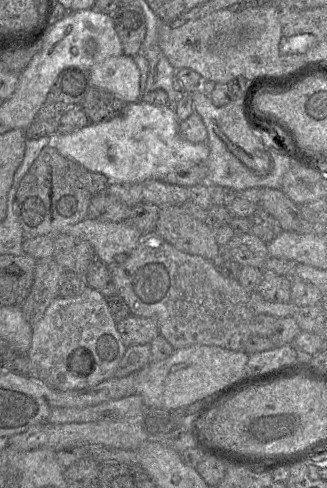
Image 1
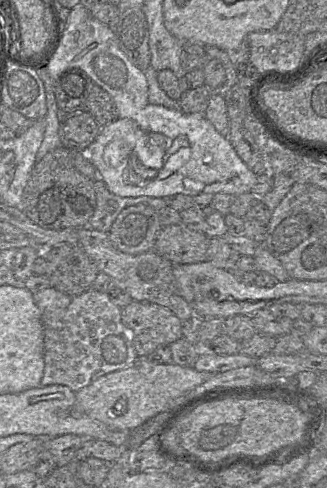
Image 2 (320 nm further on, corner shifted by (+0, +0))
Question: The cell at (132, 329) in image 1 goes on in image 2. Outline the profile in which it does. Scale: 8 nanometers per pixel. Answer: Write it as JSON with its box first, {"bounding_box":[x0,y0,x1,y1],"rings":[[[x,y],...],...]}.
{"bounding_box":[122,300,182,357],"rings":[[[132,300],[122,308],[122,322],[131,334],[139,357],[146,357],[159,346],[182,338],[180,319],[155,303]]]}

